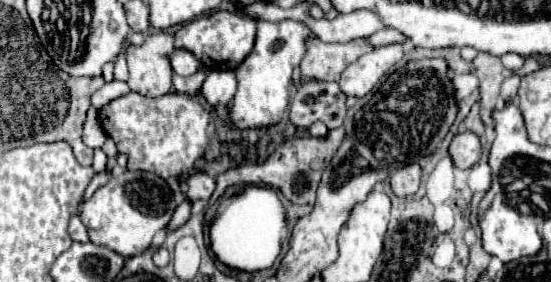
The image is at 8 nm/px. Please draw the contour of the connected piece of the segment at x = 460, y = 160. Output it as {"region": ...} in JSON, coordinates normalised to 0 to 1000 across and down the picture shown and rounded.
{"region":[[[837,465],[822,486],[815,543],[833,599],[851,599],[873,564],[873,500],[858,465]]]}

